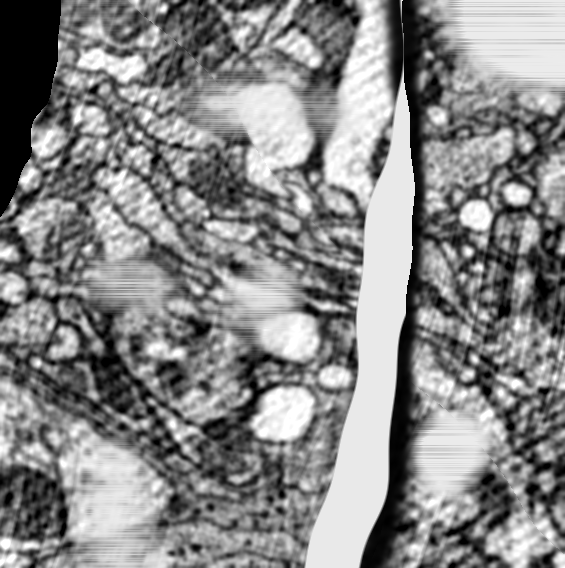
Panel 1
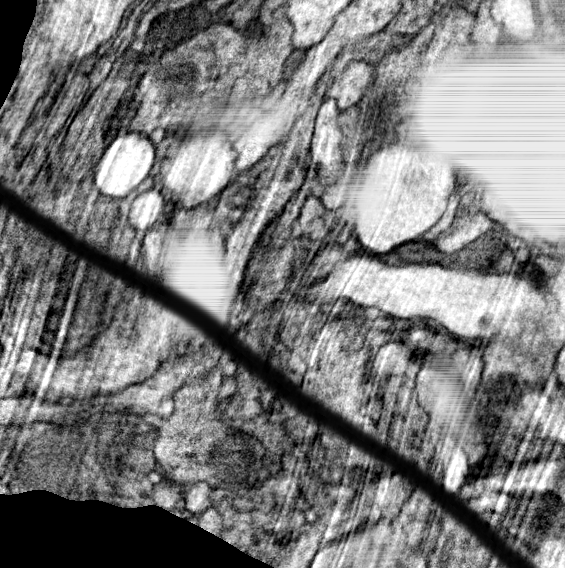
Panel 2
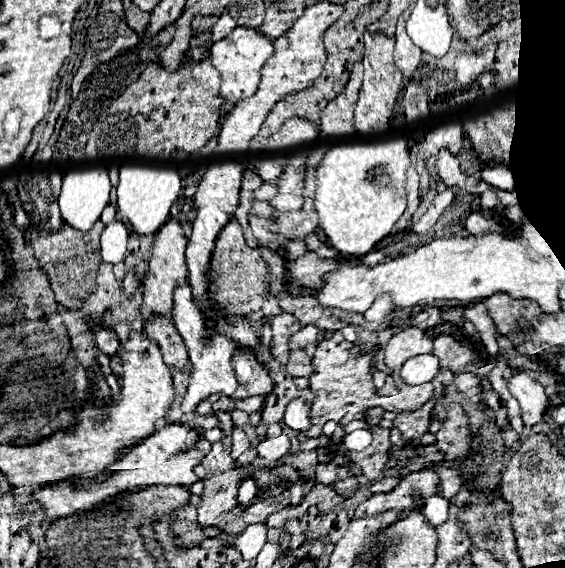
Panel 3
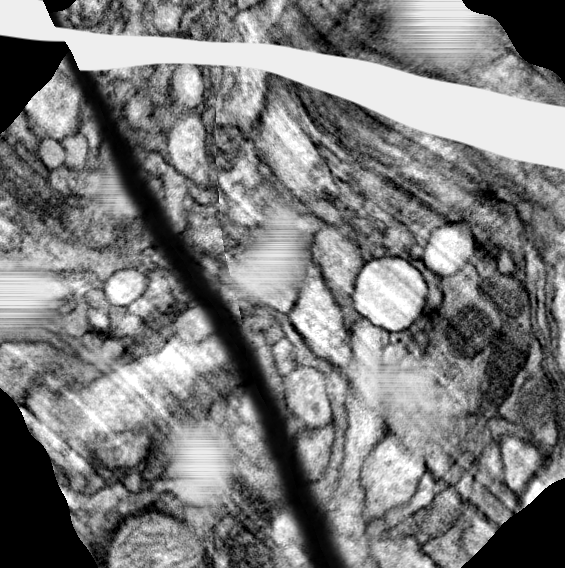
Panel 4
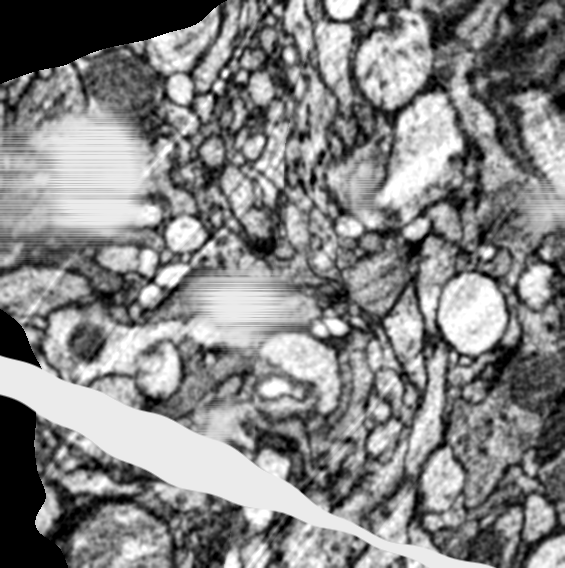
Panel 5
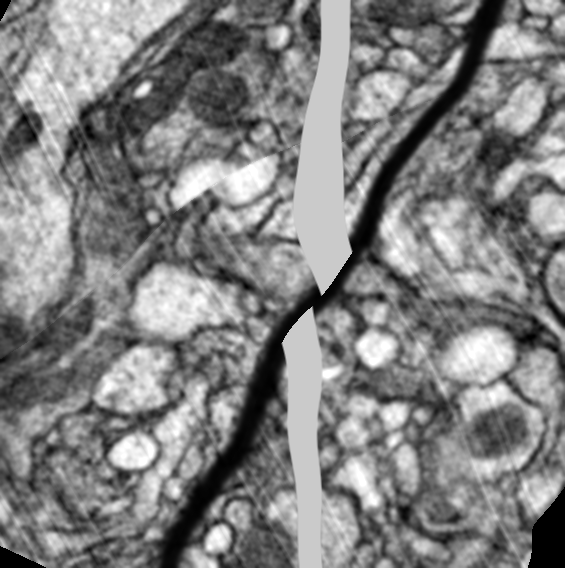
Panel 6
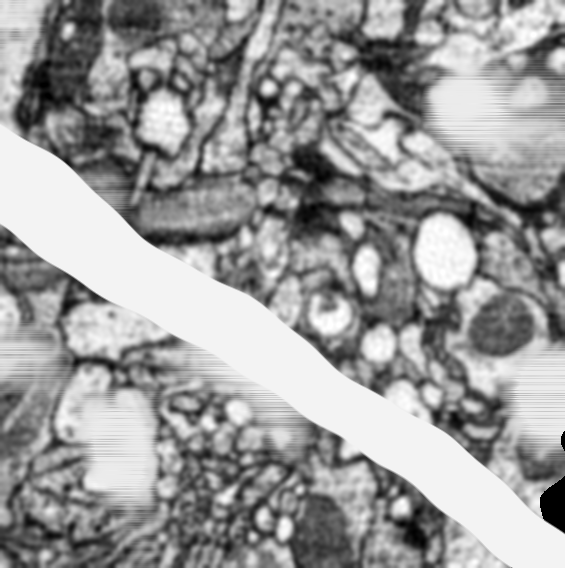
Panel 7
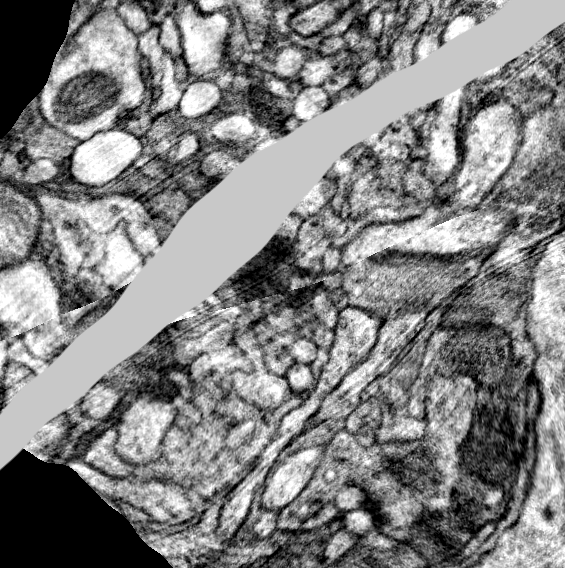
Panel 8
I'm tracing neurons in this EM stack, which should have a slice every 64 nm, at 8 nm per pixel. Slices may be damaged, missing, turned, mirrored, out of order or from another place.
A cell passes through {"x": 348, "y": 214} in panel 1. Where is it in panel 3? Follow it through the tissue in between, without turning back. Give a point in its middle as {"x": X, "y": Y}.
{"x": 308, "y": 273}

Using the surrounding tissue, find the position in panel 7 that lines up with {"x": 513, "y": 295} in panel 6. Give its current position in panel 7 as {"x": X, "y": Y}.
{"x": 448, "y": 181}

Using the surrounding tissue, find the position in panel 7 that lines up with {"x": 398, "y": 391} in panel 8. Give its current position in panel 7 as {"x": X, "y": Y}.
{"x": 164, "y": 96}

